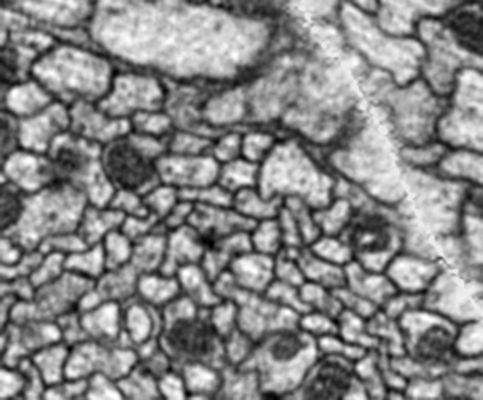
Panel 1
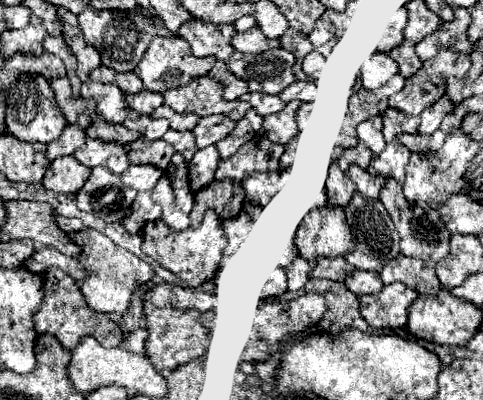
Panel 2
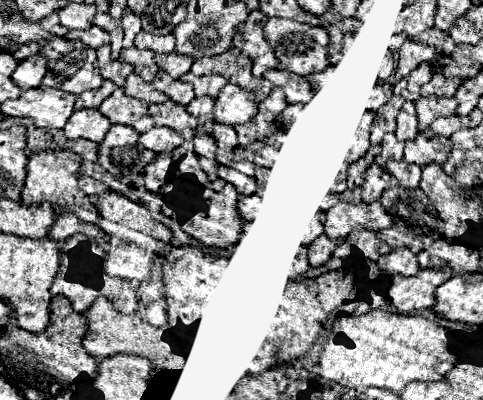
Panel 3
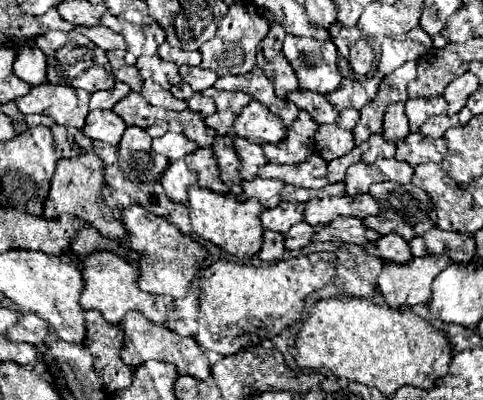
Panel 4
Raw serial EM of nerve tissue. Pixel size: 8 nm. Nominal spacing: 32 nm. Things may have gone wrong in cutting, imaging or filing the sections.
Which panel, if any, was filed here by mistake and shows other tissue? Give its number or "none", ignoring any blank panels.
none

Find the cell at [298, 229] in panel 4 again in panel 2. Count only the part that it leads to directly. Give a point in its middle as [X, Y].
[298, 275]

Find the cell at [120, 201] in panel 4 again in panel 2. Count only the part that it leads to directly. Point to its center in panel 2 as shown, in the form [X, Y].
[70, 226]

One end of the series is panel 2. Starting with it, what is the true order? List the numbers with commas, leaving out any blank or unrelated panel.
2, 1, 3, 4

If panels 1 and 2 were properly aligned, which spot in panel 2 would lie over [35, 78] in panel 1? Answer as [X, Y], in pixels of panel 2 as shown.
[477, 306]

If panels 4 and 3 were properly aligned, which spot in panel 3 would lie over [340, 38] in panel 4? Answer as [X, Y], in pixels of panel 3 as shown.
[335, 27]

